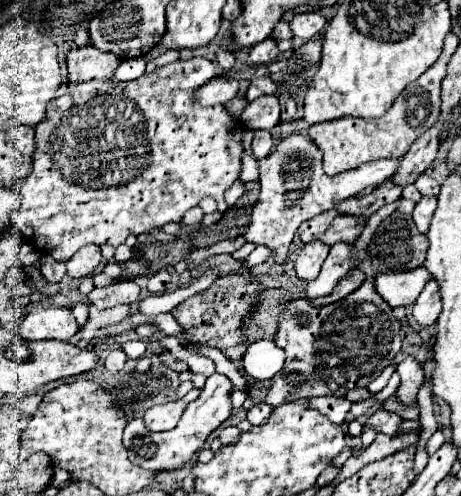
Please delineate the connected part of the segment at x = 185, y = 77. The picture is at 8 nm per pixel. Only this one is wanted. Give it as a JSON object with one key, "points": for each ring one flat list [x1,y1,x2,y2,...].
{"points":[[194,57,188,61,174,61,170,65,158,67,154,73,150,75,142,75,136,81,124,83,122,87,118,87,112,95,96,95,92,101,88,103,76,103,72,95,64,95,60,99,54,99,52,103,48,103,48,113,46,117,36,125,36,151,34,151,34,169,30,173,30,177,18,187,20,195,22,195,22,207,10,213,10,223,14,229,18,229,24,239,42,253,52,255,56,261,66,263,74,253,78,253,78,249,82,249,84,245,112,245,118,247,126,241,126,237,130,233,134,235,142,235,142,233,150,233,152,229,160,229,166,223,182,223,182,217,188,209,196,207,204,197,210,197,217,203,217,210,224,213,228,209,228,205,224,200,224,192,230,189,230,185,238,179,240,175,240,159,242,159,242,123,236,121,234,117,228,115,224,105,216,105,216,107,202,107,196,103,194,99,194,91,200,89,204,83,208,83,210,79,214,79,218,73,216,65,206,59,206,57]]}

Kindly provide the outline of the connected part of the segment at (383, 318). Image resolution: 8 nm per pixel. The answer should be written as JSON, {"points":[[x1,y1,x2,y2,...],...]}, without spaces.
{"points":[[374,275,350,293,346,299,326,307,312,307,306,299,292,301,278,319,276,345,284,349,284,373,274,375,266,403,276,407,302,397,336,395,344,397,354,387,366,387,384,367,392,363,402,347,402,323,394,317,392,307,376,293]]}

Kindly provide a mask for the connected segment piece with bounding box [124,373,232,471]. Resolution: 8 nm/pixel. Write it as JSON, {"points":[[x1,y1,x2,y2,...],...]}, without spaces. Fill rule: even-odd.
{"points":[[220,373,210,375,206,379,206,387,200,393,200,397,188,403,180,423,172,431,166,431,166,433,150,433,146,427,134,425,136,419,132,419,124,429,124,445,128,449,130,461,148,471,182,469,186,463,190,463,196,457,196,453,202,449,208,435,230,417,230,411,232,411,230,391,232,391,232,383,226,375,220,375]]}

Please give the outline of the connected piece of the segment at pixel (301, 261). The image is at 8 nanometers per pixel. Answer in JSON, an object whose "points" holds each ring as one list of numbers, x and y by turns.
{"points":[[310,241,302,247,296,263,294,263,294,269,298,273,300,279,304,281,312,281,318,277,320,273,320,267,322,263,326,261,326,255,328,255,328,245,324,245,322,241]]}

